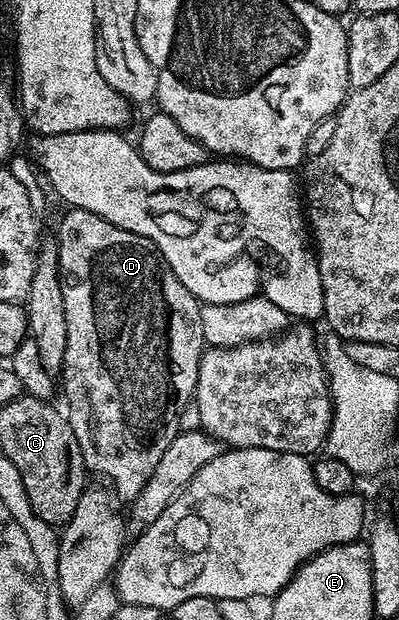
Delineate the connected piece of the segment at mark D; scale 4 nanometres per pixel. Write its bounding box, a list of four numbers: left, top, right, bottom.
[59,208,205,502]

